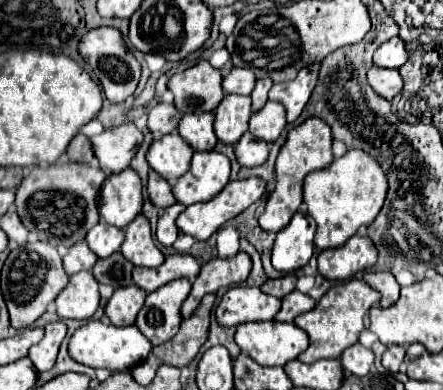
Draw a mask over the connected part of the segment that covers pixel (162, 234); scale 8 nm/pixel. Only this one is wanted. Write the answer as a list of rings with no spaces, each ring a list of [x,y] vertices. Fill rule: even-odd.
[[[173,204],[171,208],[165,208],[163,210],[163,214],[161,214],[161,218],[159,218],[159,222],[157,222],[157,232],[155,232],[155,236],[157,236],[157,240],[163,244],[163,246],[173,246],[173,242],[177,240],[177,236],[179,236],[179,230],[177,230],[177,226],[175,226],[175,220],[177,220],[177,216],[181,214],[185,210],[185,206],[183,204]]]

